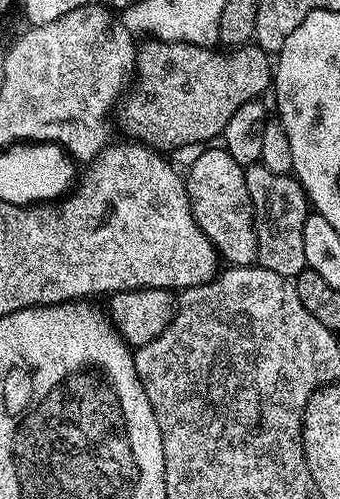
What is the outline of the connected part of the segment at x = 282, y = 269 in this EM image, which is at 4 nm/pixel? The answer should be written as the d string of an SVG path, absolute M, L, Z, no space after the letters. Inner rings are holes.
M261 163L247 165L245 170L258 240L257 264L268 271L276 271L276 275L291 279L298 277L307 268L304 259L304 219L311 213L312 206L306 192L297 177L289 173L272 175L272 171Z

